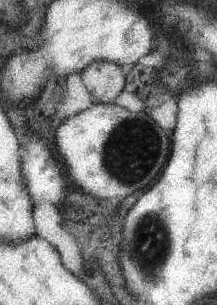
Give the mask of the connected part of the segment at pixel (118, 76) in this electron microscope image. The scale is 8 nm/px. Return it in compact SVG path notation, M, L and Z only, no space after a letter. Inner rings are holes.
M98 60L82 72L83 82L99 103L116 103L125 88L125 74L120 64Z

